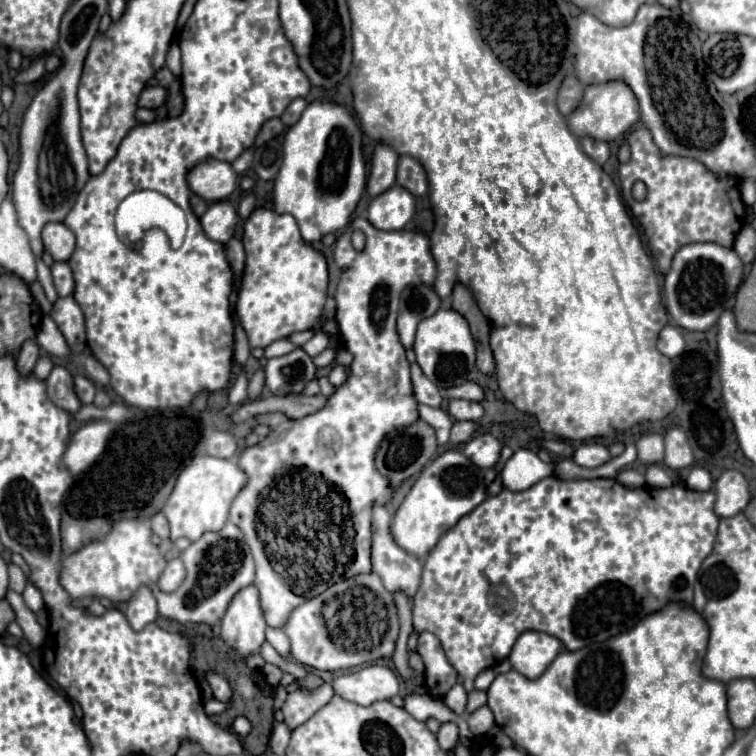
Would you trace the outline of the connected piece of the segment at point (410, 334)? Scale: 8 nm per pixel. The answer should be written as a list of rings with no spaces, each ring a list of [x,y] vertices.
[[[414,285],[402,293],[398,309],[398,337],[402,347],[408,351],[414,345],[416,325],[440,309],[440,299],[428,285]]]

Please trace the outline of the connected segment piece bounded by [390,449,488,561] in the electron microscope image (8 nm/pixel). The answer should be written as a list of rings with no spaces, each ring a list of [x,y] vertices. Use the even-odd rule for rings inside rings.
[[[450,449],[424,467],[410,493],[404,497],[390,525],[392,537],[398,547],[424,561],[436,541],[464,515],[474,511],[486,497],[484,471],[460,453],[460,449]]]

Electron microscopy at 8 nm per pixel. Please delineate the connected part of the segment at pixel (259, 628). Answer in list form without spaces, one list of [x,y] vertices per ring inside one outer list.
[[[254,585],[242,587],[230,601],[224,617],[222,617],[220,637],[236,649],[240,657],[248,657],[250,653],[258,653],[260,645],[266,641],[266,621],[260,609],[258,589]]]

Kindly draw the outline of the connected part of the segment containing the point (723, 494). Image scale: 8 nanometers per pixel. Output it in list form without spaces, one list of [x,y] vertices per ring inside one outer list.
[[[726,469],[716,479],[716,515],[718,517],[734,517],[744,511],[748,501],[752,499],[746,477],[736,469]]]

